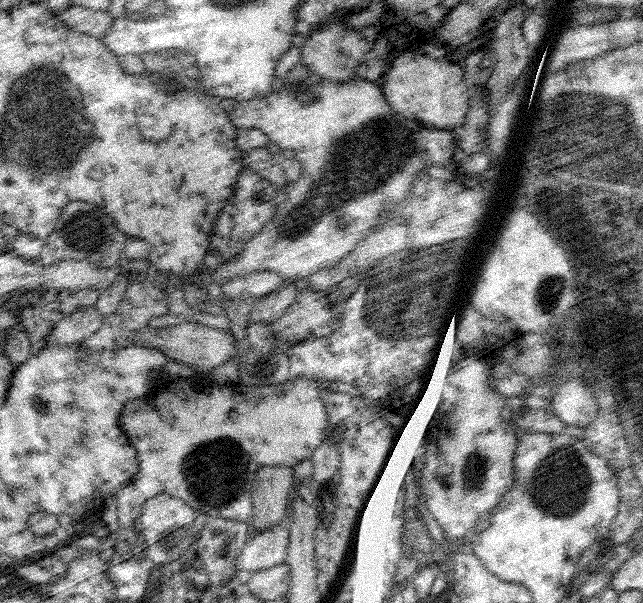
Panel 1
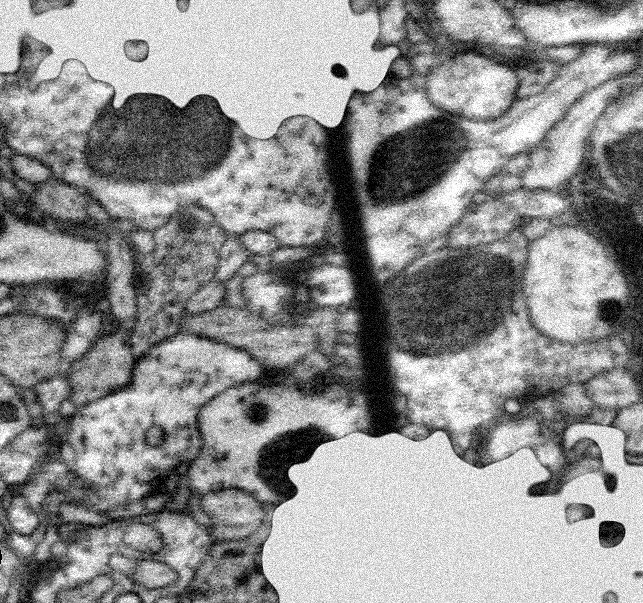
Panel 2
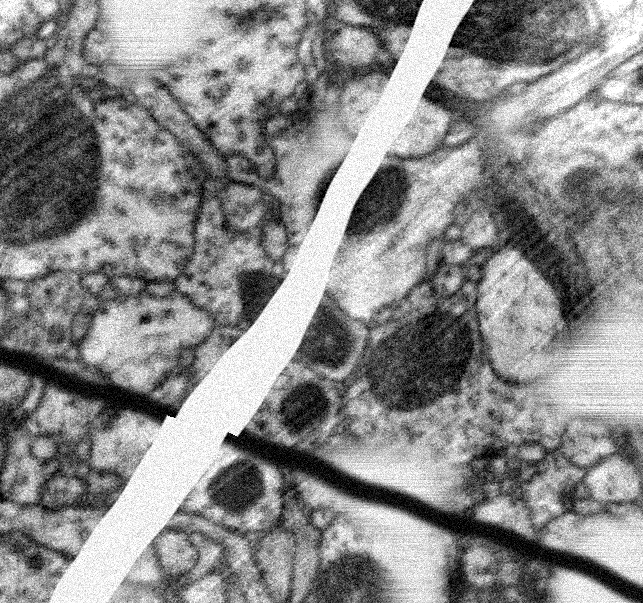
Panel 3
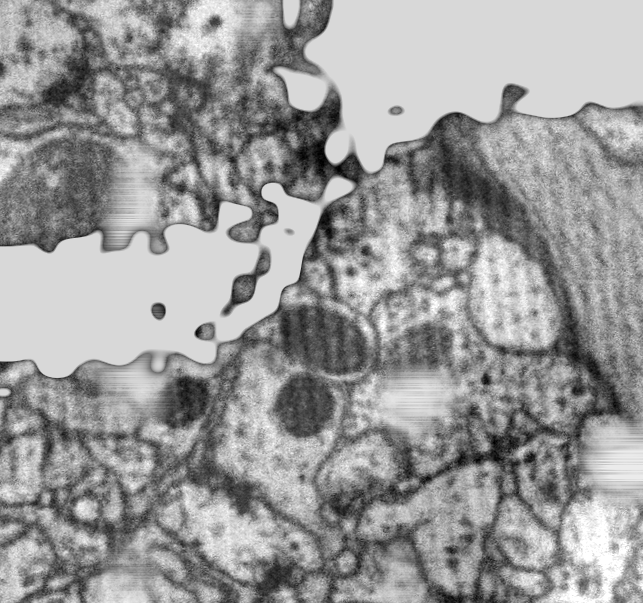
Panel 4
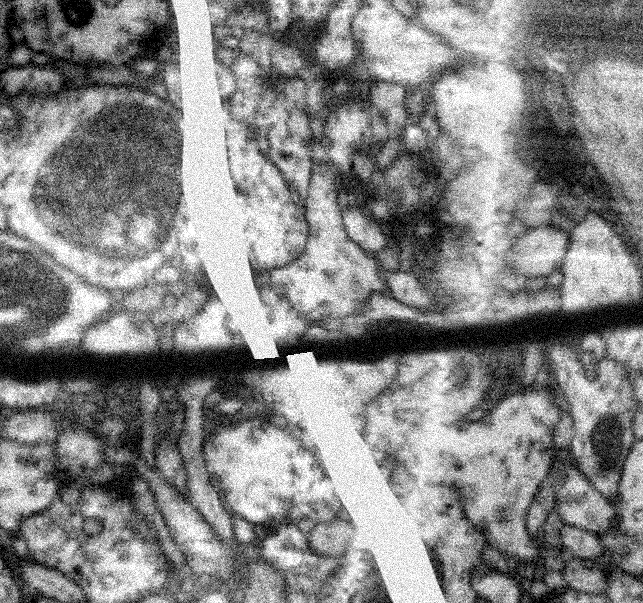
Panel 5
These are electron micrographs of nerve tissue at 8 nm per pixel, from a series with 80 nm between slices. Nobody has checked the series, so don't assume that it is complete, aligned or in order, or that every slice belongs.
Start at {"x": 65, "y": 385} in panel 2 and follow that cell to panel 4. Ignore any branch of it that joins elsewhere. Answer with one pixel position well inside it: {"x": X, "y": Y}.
{"x": 12, "y": 475}

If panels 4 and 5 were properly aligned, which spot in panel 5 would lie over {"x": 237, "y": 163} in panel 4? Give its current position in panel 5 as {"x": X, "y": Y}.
{"x": 326, "y": 140}

